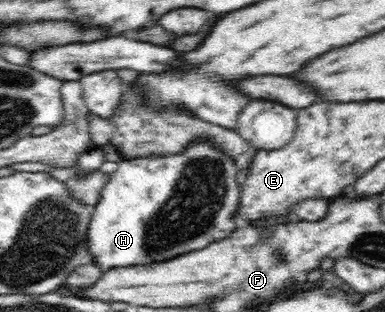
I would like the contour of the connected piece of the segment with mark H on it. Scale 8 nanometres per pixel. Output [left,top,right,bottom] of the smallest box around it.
[87,136,240,269]

